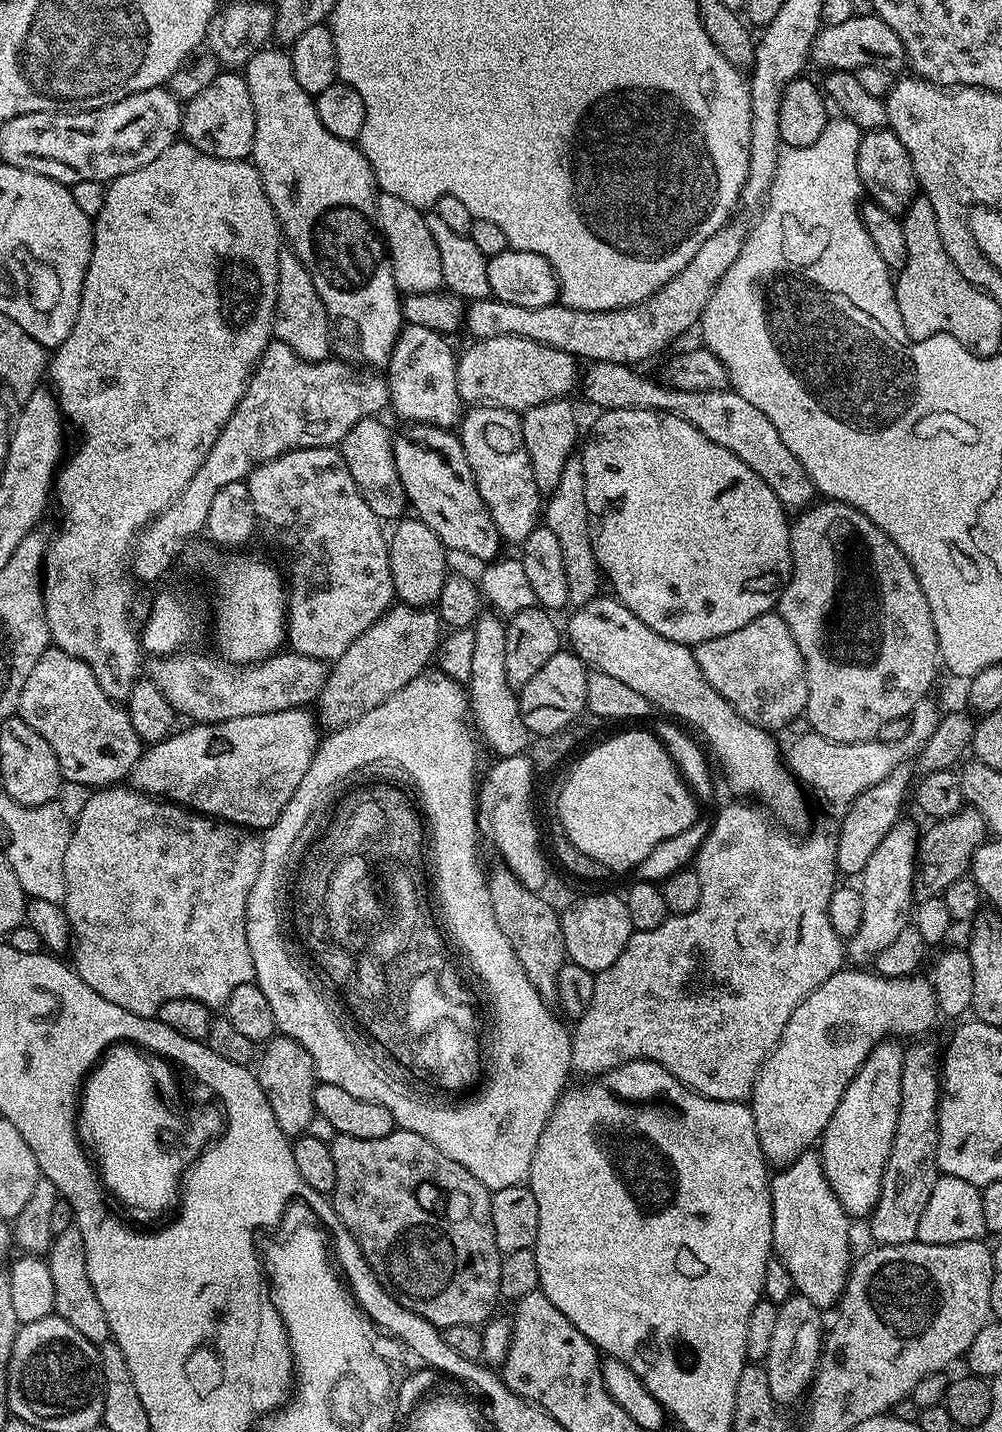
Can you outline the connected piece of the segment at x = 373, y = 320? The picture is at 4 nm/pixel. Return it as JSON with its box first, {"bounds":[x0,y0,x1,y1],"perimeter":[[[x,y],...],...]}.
{"bounds":[242,46,405,366],"perimeter":[[[265,46],[261,48],[242,69],[244,81],[250,86],[250,98],[254,102],[254,118],[256,119],[254,146],[252,147],[252,155],[250,157],[251,163],[256,165],[258,174],[262,178],[264,189],[274,206],[274,214],[280,223],[280,231],[287,247],[302,262],[302,266],[306,266],[306,270],[310,274],[310,282],[314,282],[314,290],[318,290],[318,298],[322,298],[322,302],[326,306],[328,318],[332,322],[332,331],[336,343],[334,348],[335,355],[339,359],[351,362],[357,366],[387,365],[396,345],[396,337],[399,336],[400,329],[404,327],[405,323],[404,315],[400,309],[402,293],[394,282],[392,259],[388,257],[388,249],[379,231],[374,227],[373,217],[376,214],[378,189],[376,179],[372,173],[372,167],[370,162],[364,157],[363,148],[357,146],[353,141],[336,138],[334,134],[330,134],[330,130],[326,130],[326,126],[322,124],[322,118],[318,118],[314,97],[306,90],[302,90],[302,86],[298,86],[298,78],[294,78],[294,66],[292,65],[291,55],[287,51],[279,52],[278,49],[272,47]]]}

